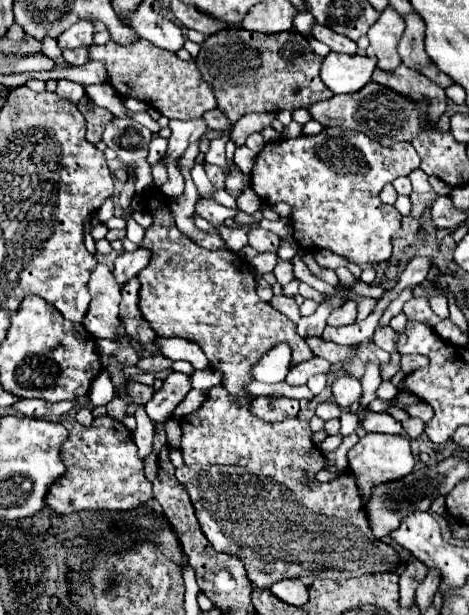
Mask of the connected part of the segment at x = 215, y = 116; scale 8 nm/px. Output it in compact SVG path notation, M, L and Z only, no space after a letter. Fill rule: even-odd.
M216 108L216 110L210 110L210 112L206 112L204 114L206 118L206 124L210 126L210 128L214 128L214 130L226 130L228 126L230 126L230 122L226 120L226 116Z

